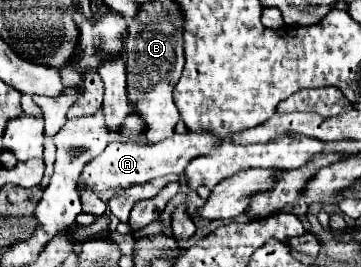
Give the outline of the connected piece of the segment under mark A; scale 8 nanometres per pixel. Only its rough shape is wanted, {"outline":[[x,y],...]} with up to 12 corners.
{"outline":[[210,134],[110,142],[78,190],[118,192],[218,148]]}

